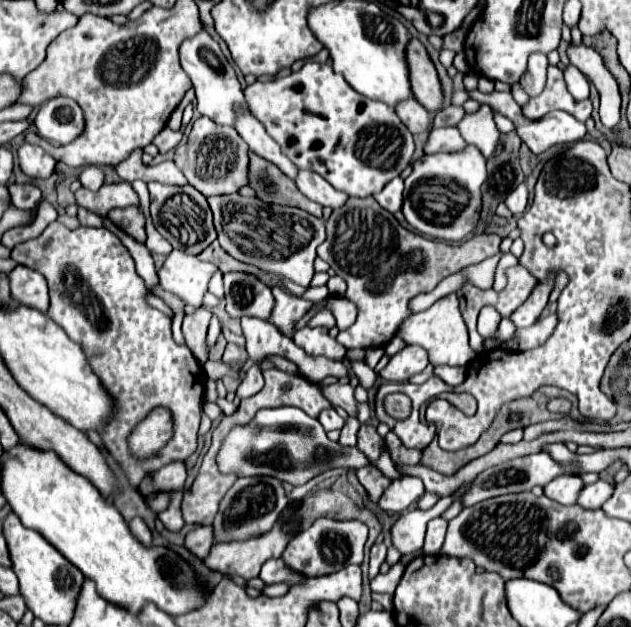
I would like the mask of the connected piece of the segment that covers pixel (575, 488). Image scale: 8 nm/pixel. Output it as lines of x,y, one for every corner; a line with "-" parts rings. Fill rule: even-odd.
560,475
544,485
544,495
562,505
574,505
582,487
584,483
578,475

